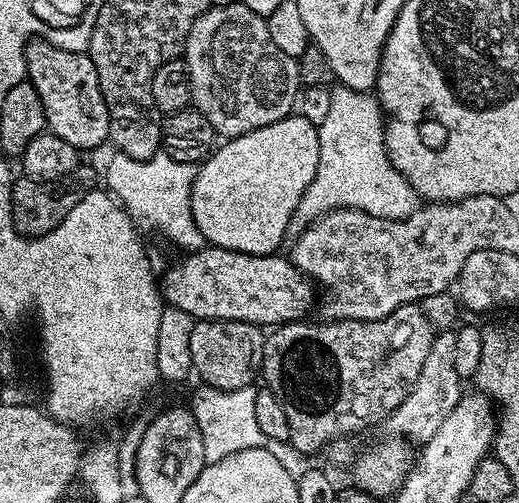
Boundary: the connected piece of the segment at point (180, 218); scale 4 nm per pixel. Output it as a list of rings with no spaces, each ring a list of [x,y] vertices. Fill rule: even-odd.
[[[166,151],[154,153],[144,161],[135,161],[120,152],[114,156],[107,165],[110,196],[140,226],[160,229],[169,240],[176,241],[183,251],[194,250],[200,240],[199,229],[191,217],[191,188],[195,182],[196,166],[189,161],[179,161]]]

